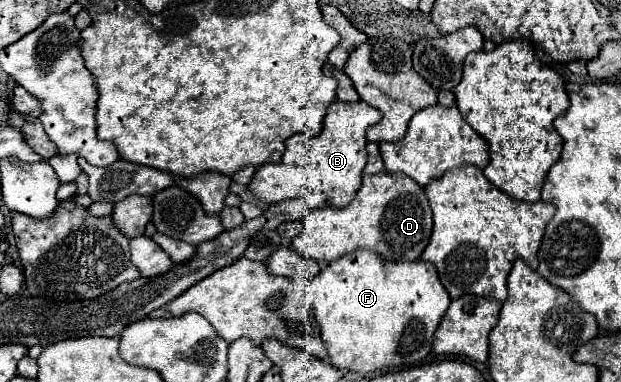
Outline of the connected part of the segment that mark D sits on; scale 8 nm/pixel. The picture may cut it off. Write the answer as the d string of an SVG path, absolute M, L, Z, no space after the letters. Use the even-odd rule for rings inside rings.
M402 173L364 175L354 201L344 209L312 209L292 249L318 263L332 263L348 253L368 249L384 261L416 261L430 241L432 211L424 189Z

